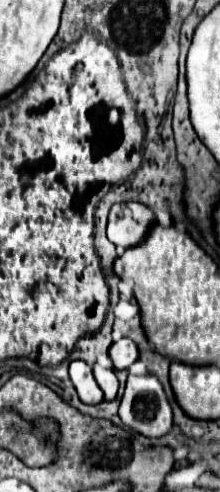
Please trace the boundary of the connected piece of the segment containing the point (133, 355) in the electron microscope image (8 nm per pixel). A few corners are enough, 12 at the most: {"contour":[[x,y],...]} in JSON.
{"contour":[[131,338],[109,348],[115,370],[127,370],[139,358]]}

